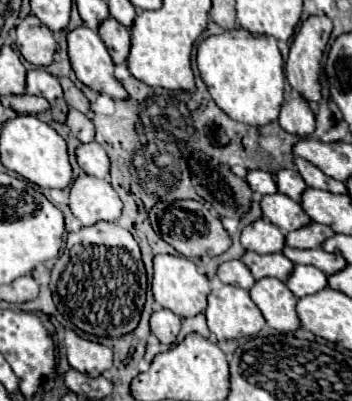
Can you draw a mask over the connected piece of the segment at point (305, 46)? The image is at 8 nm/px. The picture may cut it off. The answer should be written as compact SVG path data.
M307 16L303 20L303 24L299 26L297 34L293 36L289 58L287 58L287 64L285 64L287 80L293 86L293 90L297 90L303 98L313 100L313 102L317 102L321 98L321 86L317 84L319 64L321 64L321 58L323 58L323 50L329 42L331 30L333 30L333 22L331 22L329 16Z

